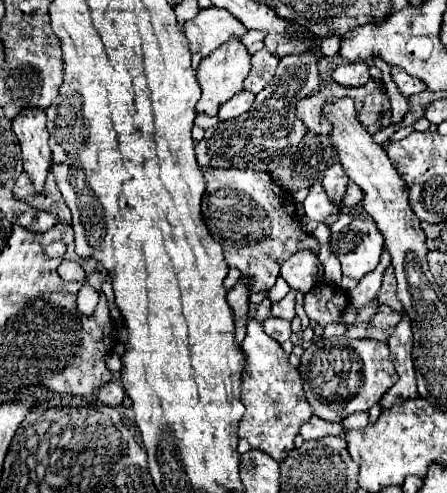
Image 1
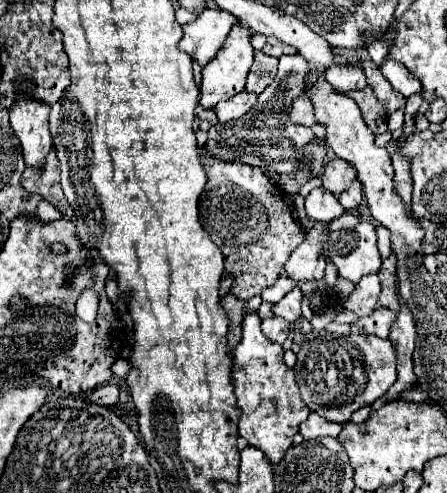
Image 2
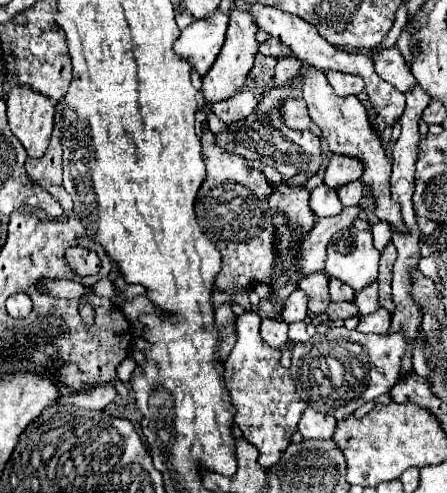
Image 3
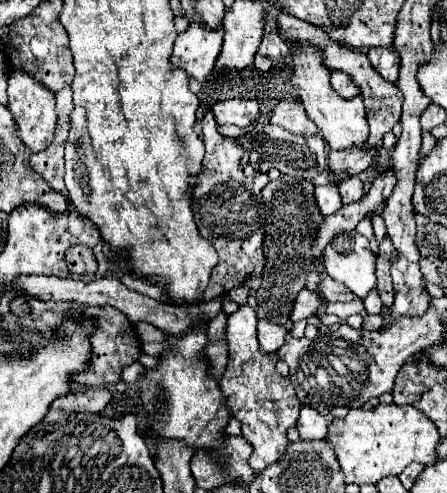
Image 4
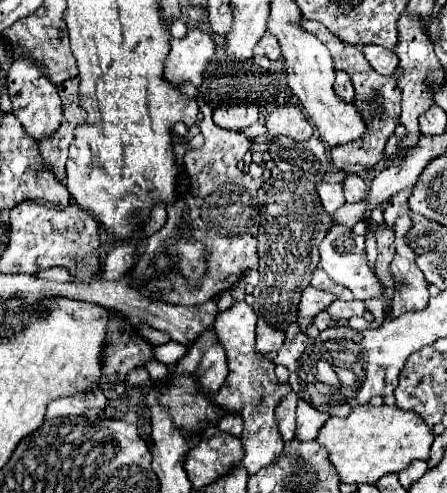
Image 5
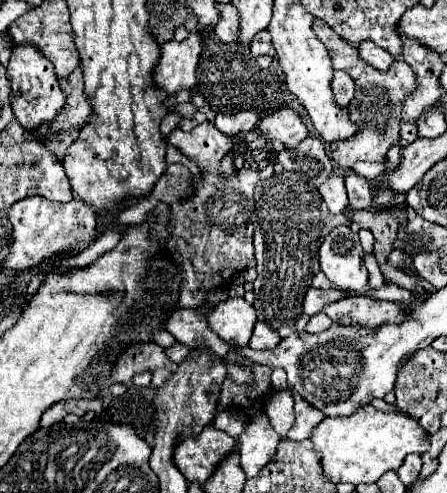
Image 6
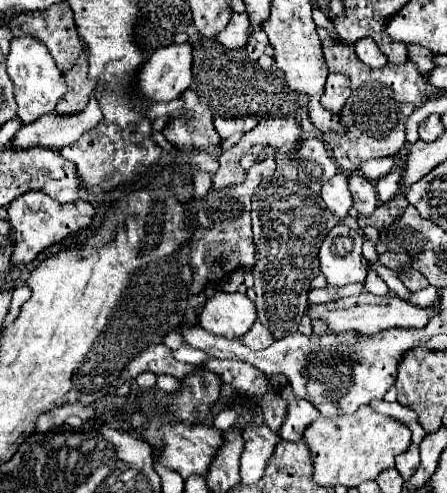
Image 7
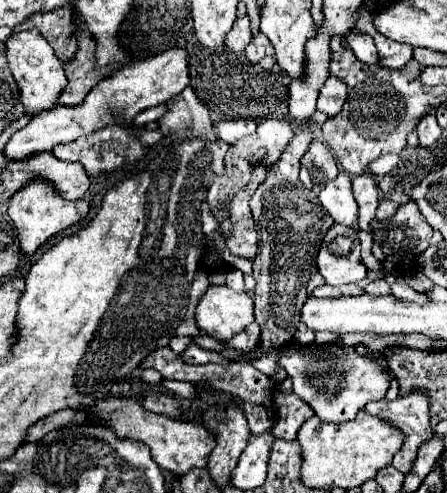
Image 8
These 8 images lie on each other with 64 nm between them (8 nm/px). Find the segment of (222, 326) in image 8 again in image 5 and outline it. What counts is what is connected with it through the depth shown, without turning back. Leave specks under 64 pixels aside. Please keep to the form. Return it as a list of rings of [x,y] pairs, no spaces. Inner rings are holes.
[[[234,302],[228,310],[218,312],[214,320],[214,332],[218,334],[218,340],[226,350],[230,370],[224,386],[216,394],[216,404],[226,412],[238,412],[244,418],[244,432],[240,440],[244,444],[242,466],[248,470],[248,474],[256,474],[260,468],[274,462],[282,452],[284,440],[274,420],[274,406],[284,394],[292,390],[288,384],[278,384],[274,376],[274,364],[256,354],[254,328],[256,328],[256,314],[246,302]]]

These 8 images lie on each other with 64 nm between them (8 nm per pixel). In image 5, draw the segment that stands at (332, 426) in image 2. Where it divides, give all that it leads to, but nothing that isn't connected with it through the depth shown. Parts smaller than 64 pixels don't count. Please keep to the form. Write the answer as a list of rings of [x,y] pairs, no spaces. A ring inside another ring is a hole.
[[[298,400],[296,416],[296,440],[314,440],[318,436],[320,424],[324,424],[330,418],[328,414],[320,414],[316,408],[308,406],[304,400]]]

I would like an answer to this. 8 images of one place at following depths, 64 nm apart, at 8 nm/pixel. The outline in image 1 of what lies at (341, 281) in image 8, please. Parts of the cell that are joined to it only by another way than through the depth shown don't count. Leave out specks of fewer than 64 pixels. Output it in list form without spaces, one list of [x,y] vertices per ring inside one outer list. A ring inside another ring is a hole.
[[[354,216],[354,222],[332,234],[332,254],[342,264],[342,274],[348,278],[364,278],[378,266],[384,238],[372,218]]]

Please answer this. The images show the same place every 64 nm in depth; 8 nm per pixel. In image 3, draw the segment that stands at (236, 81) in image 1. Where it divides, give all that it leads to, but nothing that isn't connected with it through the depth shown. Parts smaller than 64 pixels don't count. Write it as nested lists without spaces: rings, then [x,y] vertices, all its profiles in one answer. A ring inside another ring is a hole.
[[[232,10],[230,12],[226,42],[224,42],[214,66],[210,68],[210,72],[202,80],[202,94],[204,94],[204,100],[208,104],[234,96],[234,92],[244,84],[244,78],[254,64],[254,56],[258,54],[256,32],[258,32],[258,28],[256,28],[256,22],[252,20],[250,12],[244,12],[244,10]]]

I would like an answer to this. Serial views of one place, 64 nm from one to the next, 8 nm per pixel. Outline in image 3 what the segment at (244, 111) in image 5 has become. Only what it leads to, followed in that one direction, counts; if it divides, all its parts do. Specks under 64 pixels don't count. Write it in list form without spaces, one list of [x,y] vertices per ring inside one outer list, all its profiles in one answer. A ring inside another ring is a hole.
[[[240,90],[236,92],[236,96],[228,98],[228,100],[220,100],[220,102],[214,102],[210,108],[212,112],[226,124],[232,124],[232,122],[240,122],[240,120],[246,120],[258,106],[258,98],[252,96],[252,90]]]

